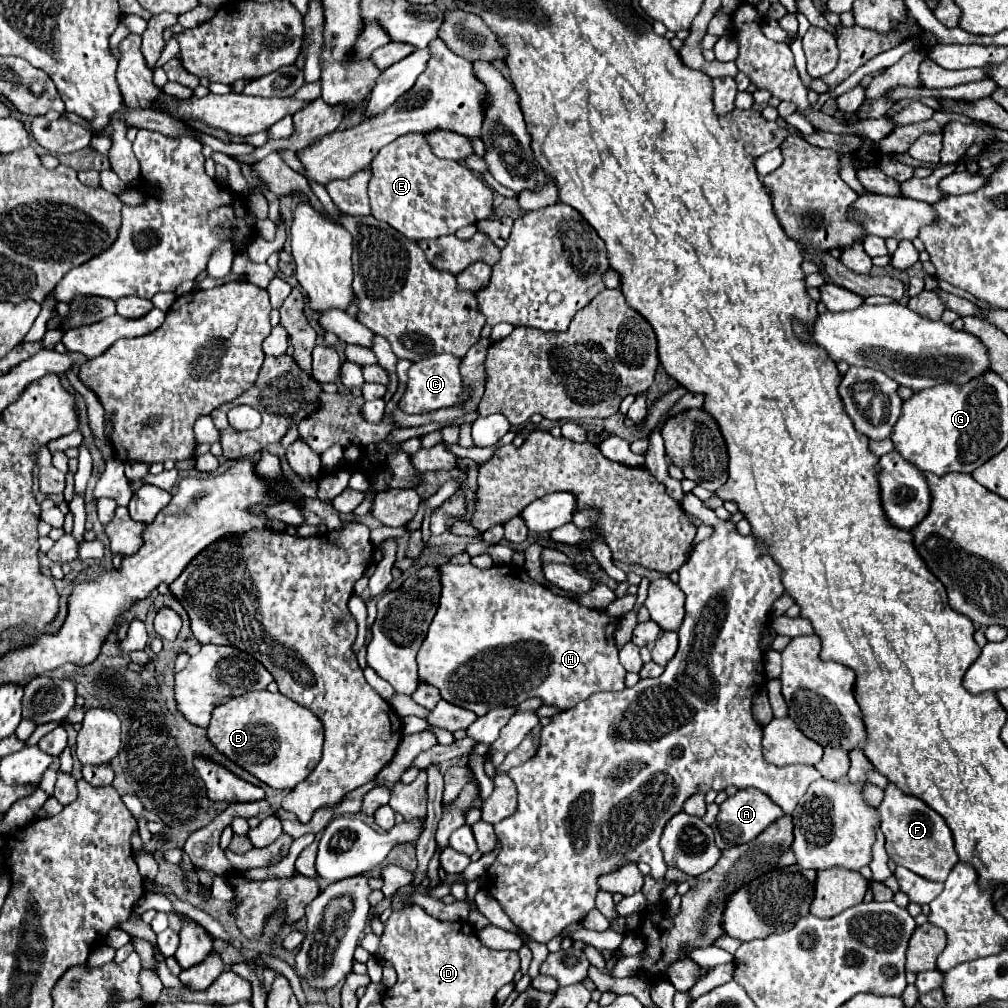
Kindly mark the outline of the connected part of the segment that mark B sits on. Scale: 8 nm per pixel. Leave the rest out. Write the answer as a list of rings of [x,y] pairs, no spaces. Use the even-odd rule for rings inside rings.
[[[249,691],[213,709],[207,727],[213,747],[261,783],[289,791],[313,771],[323,751],[323,723],[281,693]]]

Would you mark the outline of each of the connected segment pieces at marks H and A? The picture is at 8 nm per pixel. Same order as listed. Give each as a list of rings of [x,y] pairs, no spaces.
[[[445,563],[439,571],[443,585],[439,609],[419,649],[417,665],[419,681],[437,687],[441,699],[481,717],[489,709],[517,707],[531,697],[541,697],[545,705],[557,705],[565,711],[593,693],[625,689],[627,671],[619,663],[619,651],[613,639],[619,625],[617,617],[611,617],[605,611],[587,609],[571,599],[551,593],[517,565],[479,569],[471,563]]]
[[[741,789],[733,797],[729,797],[725,803],[719,805],[719,815],[717,815],[715,823],[713,823],[715,843],[717,843],[719,849],[729,849],[729,847],[735,847],[735,845],[741,845],[741,843],[749,843],[767,825],[771,825],[781,815],[783,815],[781,807],[775,805],[765,793],[761,793],[757,789]]]

